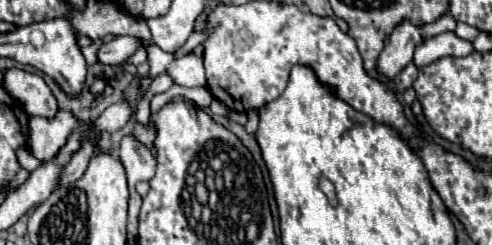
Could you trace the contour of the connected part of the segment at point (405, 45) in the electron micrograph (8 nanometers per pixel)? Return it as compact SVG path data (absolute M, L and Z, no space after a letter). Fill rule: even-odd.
M437 19L435 23L423 27L415 27L409 21L403 21L393 29L389 45L385 45L385 49L381 51L377 61L377 73L381 73L387 79L393 79L399 71L403 71L411 63L415 47L425 37L441 35L453 29L455 29L455 19Z

